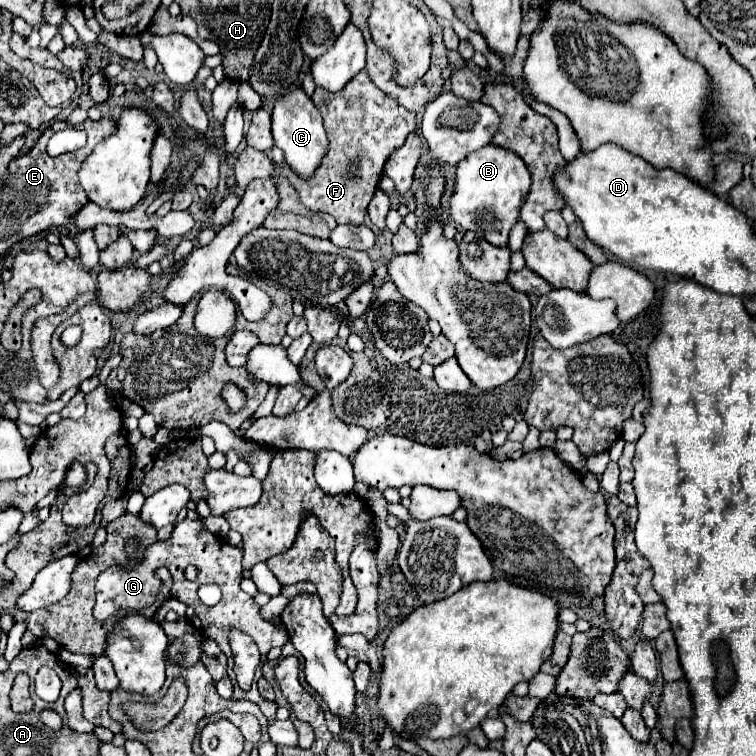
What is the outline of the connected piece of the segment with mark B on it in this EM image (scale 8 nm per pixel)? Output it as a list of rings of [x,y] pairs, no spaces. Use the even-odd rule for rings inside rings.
[[[488,144],[458,164],[450,214],[462,234],[474,232],[494,246],[508,246],[508,234],[520,218],[520,208],[530,192],[530,184],[530,172],[520,156]]]

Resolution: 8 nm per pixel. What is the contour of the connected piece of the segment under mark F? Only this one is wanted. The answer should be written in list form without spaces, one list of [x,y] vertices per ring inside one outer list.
[[[366,70],[356,74],[340,92],[330,94],[322,88],[316,88],[312,102],[324,118],[324,128],[330,140],[324,164],[320,164],[312,180],[304,182],[296,180],[296,176],[288,172],[286,164],[276,166],[276,172],[286,174],[306,208],[330,214],[338,224],[358,226],[364,222],[366,208],[378,188],[388,156],[406,142],[410,132],[414,132],[416,114],[408,112],[404,106],[396,104],[396,100],[376,88]]]

